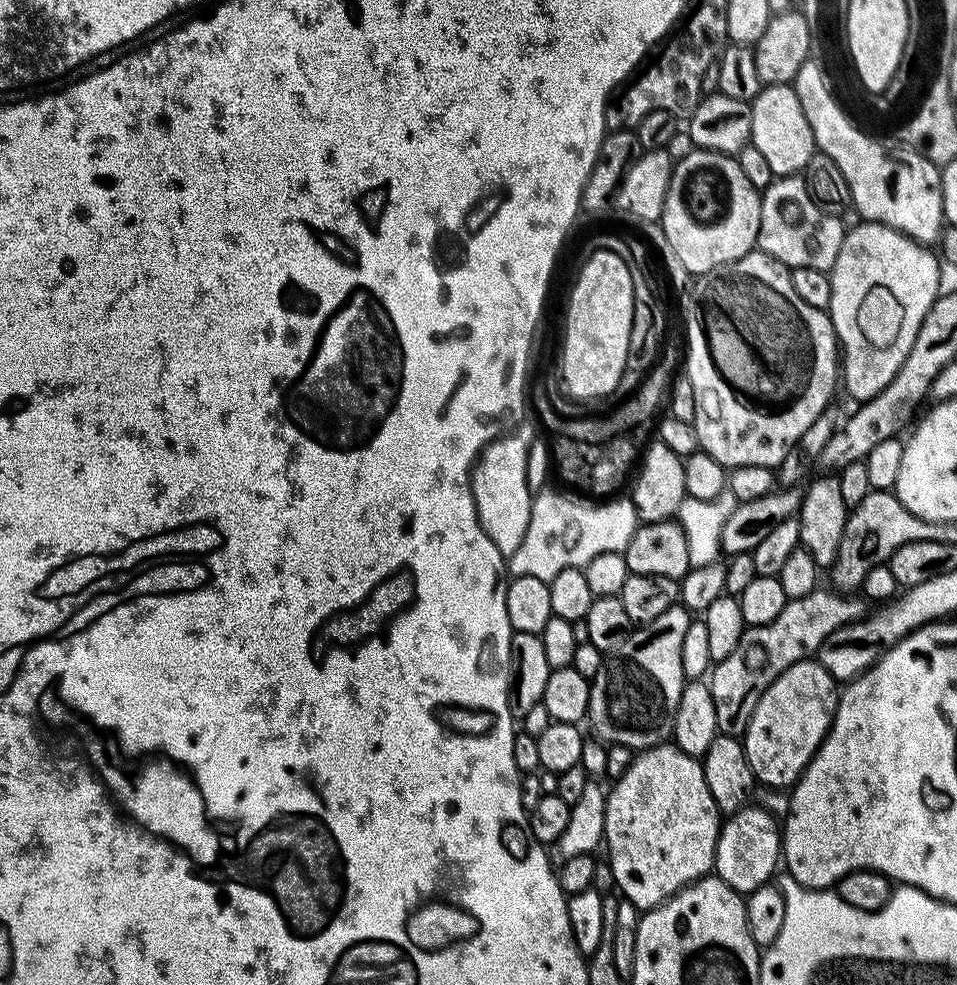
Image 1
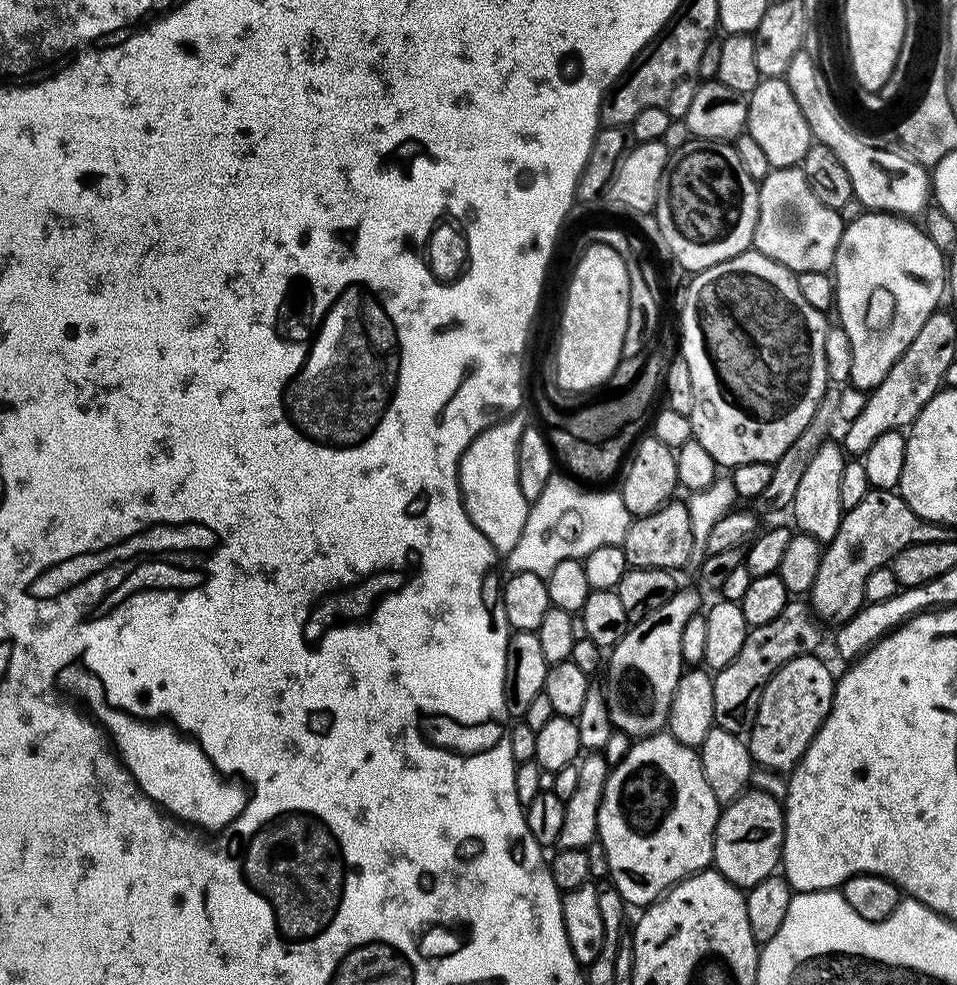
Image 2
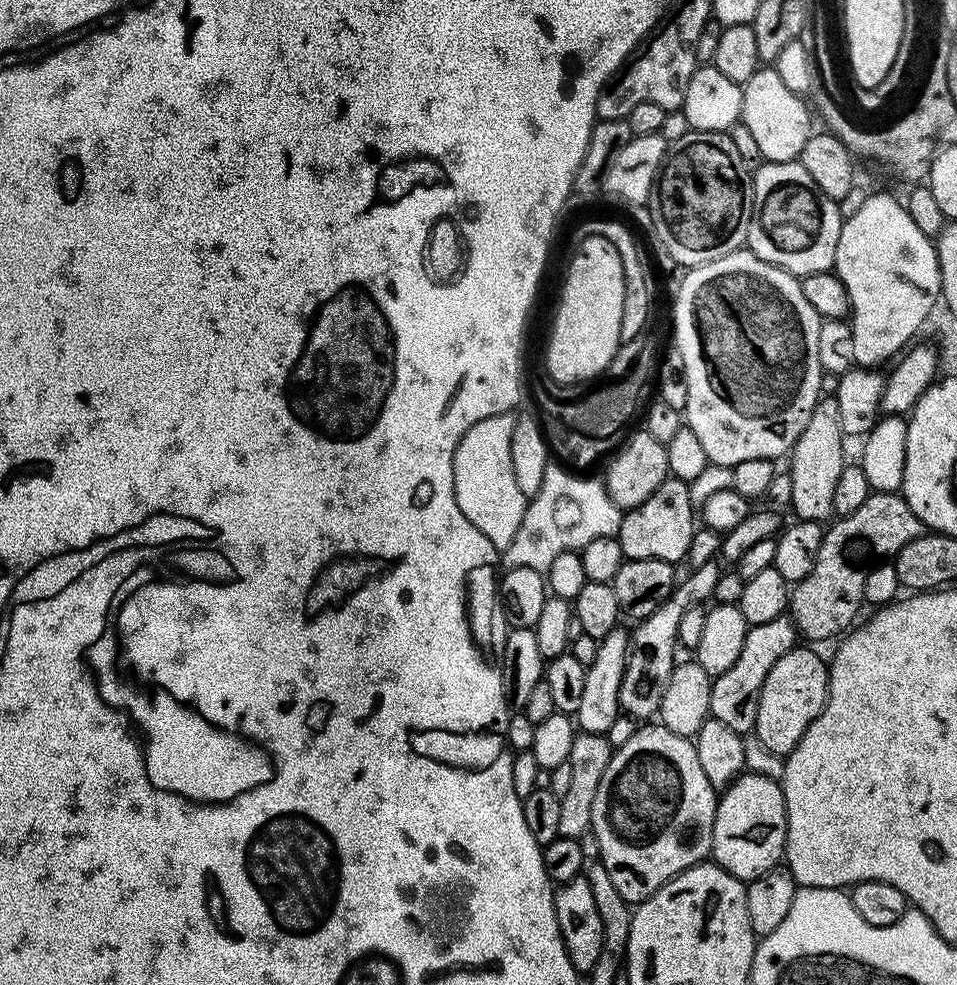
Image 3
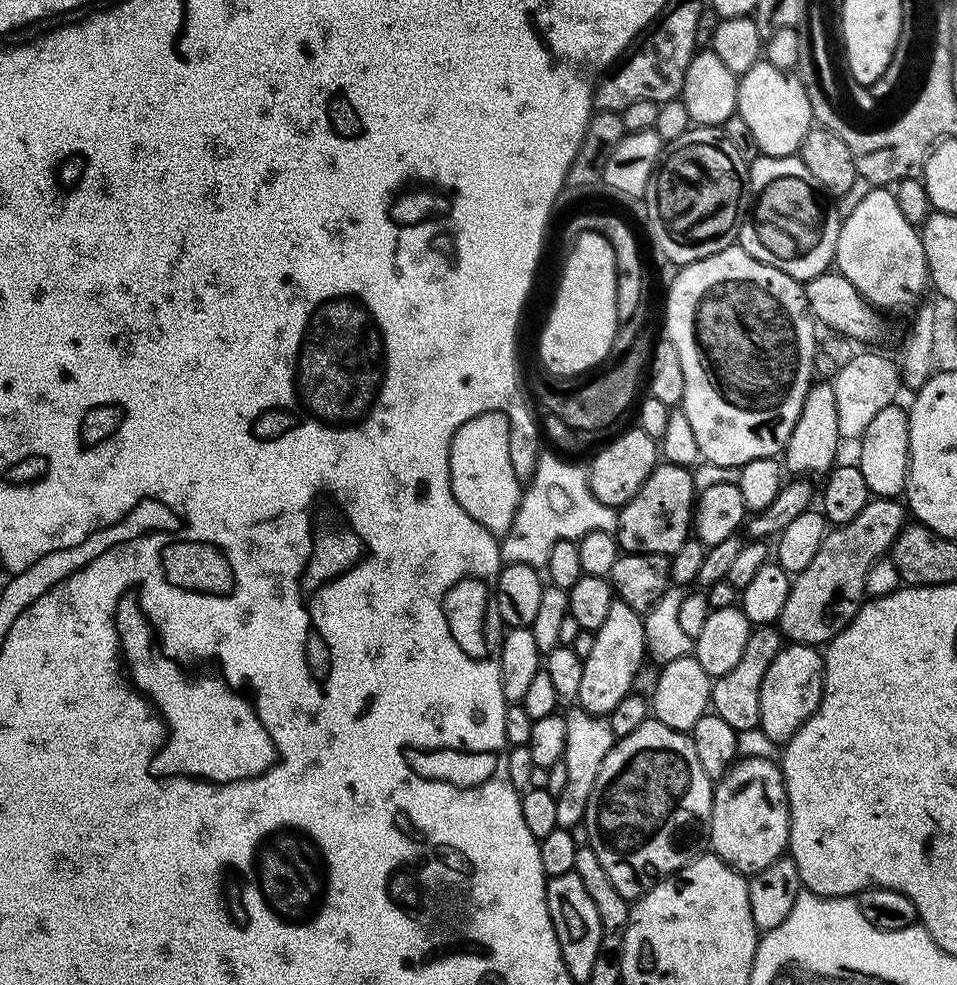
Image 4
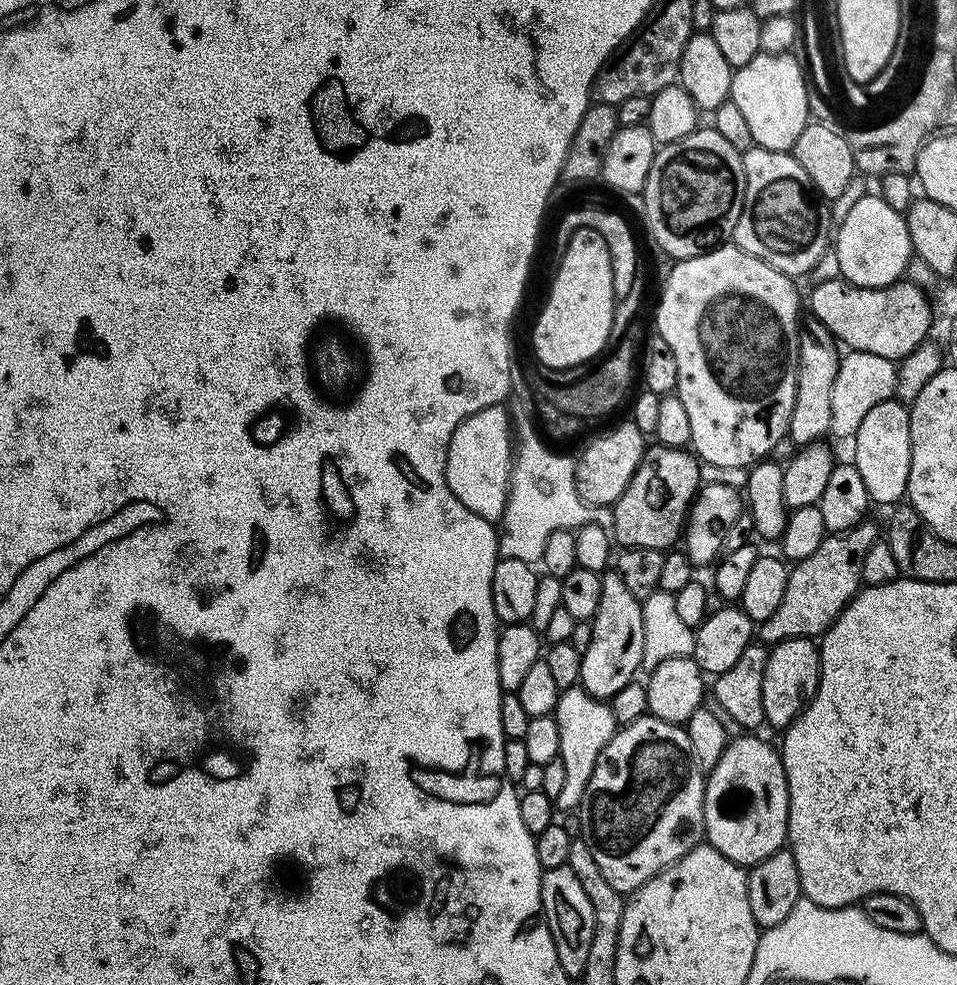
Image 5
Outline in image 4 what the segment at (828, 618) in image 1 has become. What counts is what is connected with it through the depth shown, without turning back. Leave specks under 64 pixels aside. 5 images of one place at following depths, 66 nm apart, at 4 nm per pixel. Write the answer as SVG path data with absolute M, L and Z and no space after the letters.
M762 624L753 627L750 638L746 638L746 646L742 650L742 658L726 674L715 677L712 682L711 711L718 714L739 734L751 728L760 727L760 711L762 710L762 678L766 678L766 670L770 670L770 662L780 653L782 637L779 627Z

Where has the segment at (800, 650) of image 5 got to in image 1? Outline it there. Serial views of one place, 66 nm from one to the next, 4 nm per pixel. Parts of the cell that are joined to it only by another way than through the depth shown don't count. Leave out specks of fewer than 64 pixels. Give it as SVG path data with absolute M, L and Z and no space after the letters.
M812 658L799 660L767 688L742 737L746 762L760 784L785 790L795 785L828 737L837 703L837 681Z

